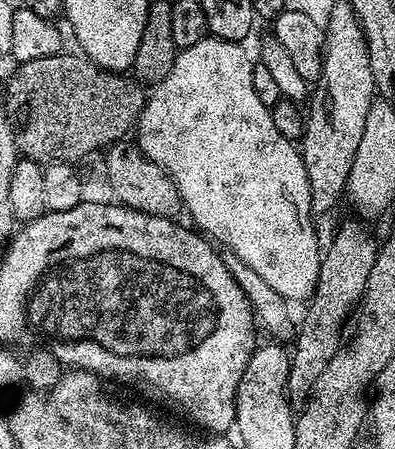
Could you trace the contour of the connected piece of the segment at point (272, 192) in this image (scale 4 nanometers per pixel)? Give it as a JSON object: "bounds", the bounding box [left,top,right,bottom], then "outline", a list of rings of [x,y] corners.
{"bounds":[134,38,322,302],"outline":[[[205,38],[202,42],[194,42],[194,46],[179,49],[174,66],[170,66],[170,74],[166,74],[166,78],[162,78],[162,82],[147,93],[140,123],[134,129],[134,137],[136,136],[137,142],[140,143],[139,151],[142,155],[166,172],[181,190],[186,189],[186,212],[192,215],[193,225],[201,224],[196,226],[199,226],[203,233],[215,241],[221,249],[238,254],[238,258],[242,258],[246,266],[251,266],[271,288],[278,290],[278,294],[282,294],[284,300],[308,302],[316,293],[322,259],[322,243],[320,244],[319,238],[316,237],[316,228],[312,225],[314,213],[310,202],[310,182],[306,178],[304,157],[301,149],[293,141],[278,134],[278,126],[274,126],[272,109],[259,100],[258,94],[254,94],[254,78],[252,77],[254,60],[253,57],[250,58],[244,53],[244,47],[243,43],[234,40]]]}

